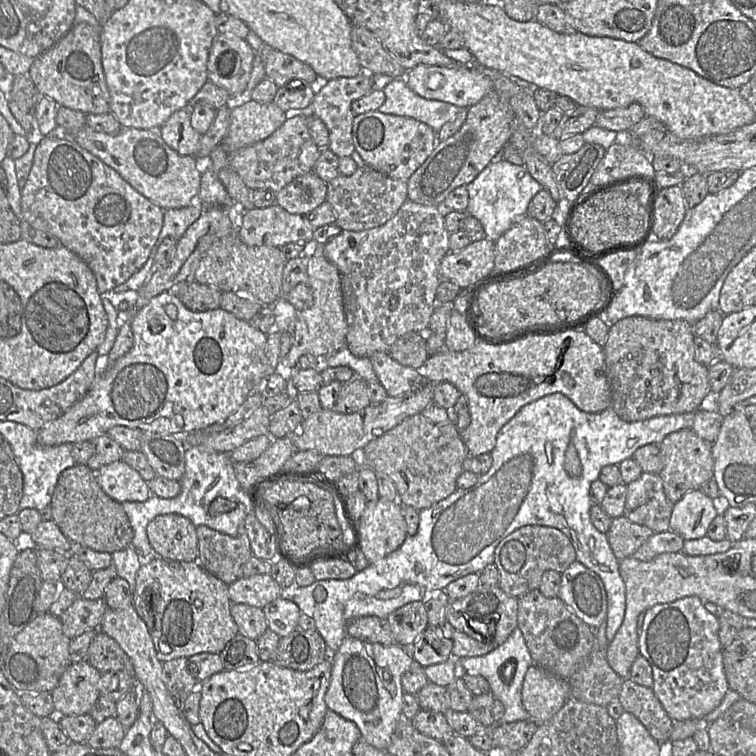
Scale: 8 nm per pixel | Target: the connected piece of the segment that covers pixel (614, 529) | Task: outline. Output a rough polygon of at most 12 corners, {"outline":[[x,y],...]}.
{"outline":[[622,515],[606,535],[621,561],[633,556],[653,533]]}

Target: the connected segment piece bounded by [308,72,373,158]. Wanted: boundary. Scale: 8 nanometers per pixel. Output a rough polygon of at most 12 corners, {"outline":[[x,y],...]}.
{"outline":[[372,74],[322,81],[308,113],[329,131],[339,158],[356,150],[351,105],[372,91]]}

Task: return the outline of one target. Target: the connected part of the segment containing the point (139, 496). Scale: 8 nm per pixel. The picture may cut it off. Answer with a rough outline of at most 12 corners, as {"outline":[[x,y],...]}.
{"outline":[[122,460],[95,471],[119,503],[145,501],[148,483]]}

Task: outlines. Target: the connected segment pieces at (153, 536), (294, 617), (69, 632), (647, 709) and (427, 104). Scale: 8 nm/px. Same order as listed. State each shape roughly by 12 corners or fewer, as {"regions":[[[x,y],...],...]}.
{"regions":[[[157,516],[147,536],[161,558],[198,562],[197,527]],[[289,595],[263,608],[268,629],[285,637],[301,611]],[[77,597],[60,617],[73,639],[98,630],[104,598]],[[624,679],[618,697],[660,744],[674,721],[652,688]],[[405,78],[384,87],[383,114],[413,118],[436,133],[462,108],[428,100]]]}

